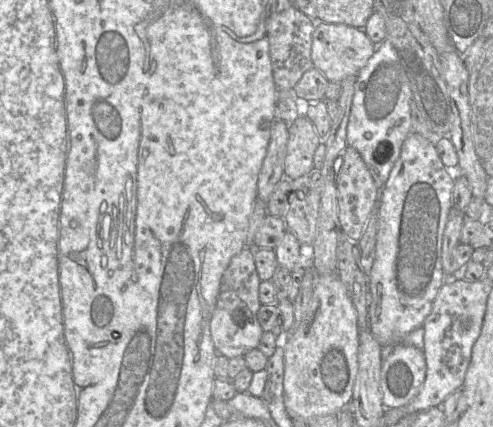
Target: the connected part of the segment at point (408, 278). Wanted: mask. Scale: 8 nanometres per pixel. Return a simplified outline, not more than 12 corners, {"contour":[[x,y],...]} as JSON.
{"contour":[[404,140],[369,273],[381,346],[423,327],[444,284],[455,180]]}

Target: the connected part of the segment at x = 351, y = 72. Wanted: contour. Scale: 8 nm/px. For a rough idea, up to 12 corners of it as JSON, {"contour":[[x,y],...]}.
{"contour":[[317,22],[311,58],[329,82],[356,76],[375,51],[363,29]]}

